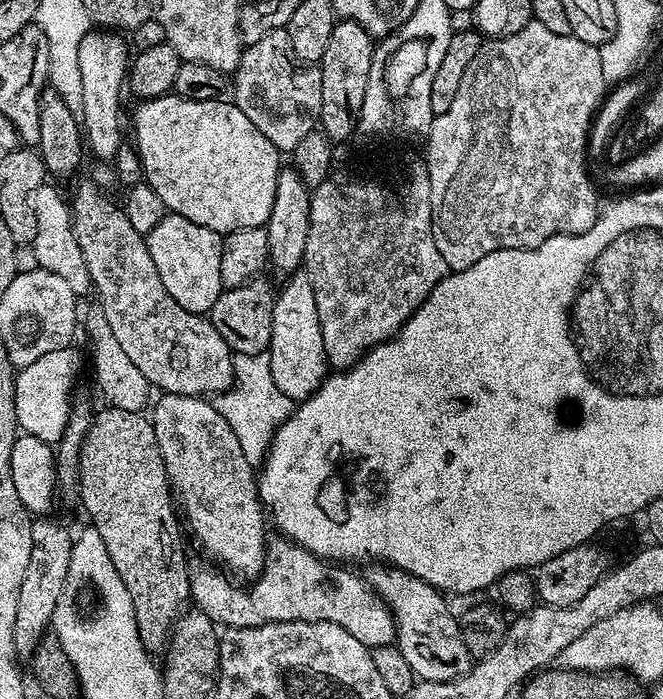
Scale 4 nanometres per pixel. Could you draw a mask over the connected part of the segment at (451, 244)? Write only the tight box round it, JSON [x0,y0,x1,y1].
[423,20,606,272]

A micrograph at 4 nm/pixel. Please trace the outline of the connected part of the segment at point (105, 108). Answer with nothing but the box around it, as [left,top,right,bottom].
[78,30,130,161]

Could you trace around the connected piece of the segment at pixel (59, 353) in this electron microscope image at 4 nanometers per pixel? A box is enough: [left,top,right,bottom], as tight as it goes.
[16,349,80,446]

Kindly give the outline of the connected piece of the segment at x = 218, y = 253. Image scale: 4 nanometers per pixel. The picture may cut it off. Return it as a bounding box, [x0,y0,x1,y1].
[146,214,224,313]

